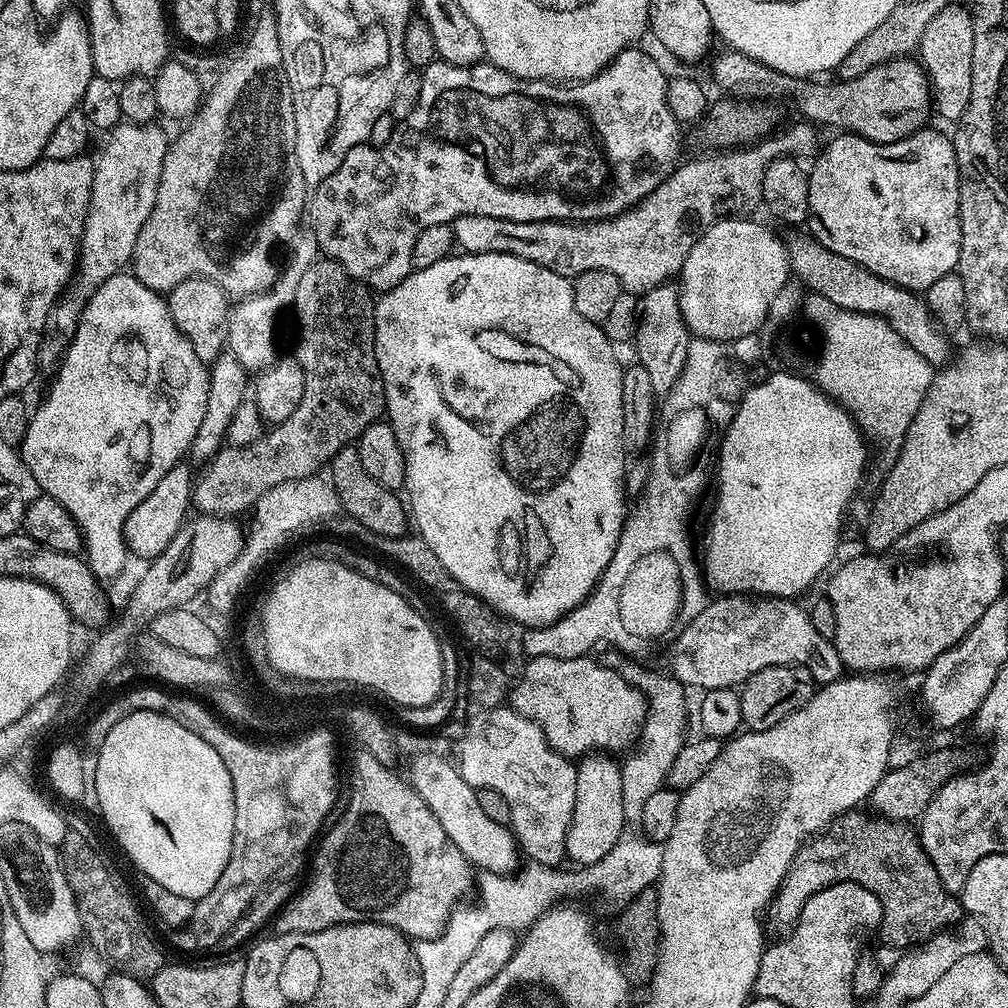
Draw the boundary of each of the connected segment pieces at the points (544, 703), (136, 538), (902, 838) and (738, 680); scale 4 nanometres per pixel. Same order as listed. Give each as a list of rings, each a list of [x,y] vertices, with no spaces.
[[[588,656],[576,658],[531,657],[519,673],[520,681],[510,688],[510,704],[532,720],[544,732],[546,742],[558,754],[583,758],[599,750],[604,754],[627,753],[639,741],[648,716],[648,699],[644,692],[624,681],[614,670],[607,669]]]
[[[184,462],[175,464],[166,474],[166,478],[162,478],[162,482],[158,482],[158,486],[154,486],[154,490],[150,490],[150,494],[146,494],[142,502],[138,502],[138,506],[130,512],[130,518],[126,518],[124,540],[133,557],[153,558],[162,554],[189,519],[188,508],[190,512],[194,472],[191,472],[186,465]]]
[[[853,810],[840,817],[842,828],[823,829],[815,839],[813,856],[828,860],[845,880],[853,880],[882,903],[882,922],[878,929],[884,945],[906,950],[923,943],[936,933],[959,923],[964,916],[961,899],[948,890],[934,870],[934,862],[920,845],[915,827],[907,823],[873,818],[864,810]]]
[[[726,594],[709,601],[702,612],[695,616],[682,631],[678,632],[668,650],[669,675],[677,679],[687,689],[700,688],[699,691],[723,691],[742,686],[745,681],[760,670],[771,665],[789,665],[806,668],[813,681],[820,686],[839,680],[844,667],[835,643],[823,638],[815,629],[805,607],[800,608],[797,601],[781,598],[753,598],[742,594]]]

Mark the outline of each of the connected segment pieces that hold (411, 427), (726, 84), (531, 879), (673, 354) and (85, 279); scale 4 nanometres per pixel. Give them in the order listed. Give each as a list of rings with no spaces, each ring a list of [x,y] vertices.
[[[453,254],[442,262],[434,262],[434,266],[415,269],[398,286],[383,293],[375,301],[376,305],[376,357],[378,358],[378,370],[382,374],[384,383],[384,406],[386,409],[387,423],[392,425],[394,434],[398,434],[398,446],[404,451],[406,462],[406,478],[404,479],[403,491],[406,495],[406,504],[410,509],[410,520],[418,527],[418,535],[424,539],[426,546],[438,554],[438,562],[446,566],[446,570],[466,590],[470,590],[478,598],[482,598],[489,606],[508,617],[513,624],[523,626],[525,629],[542,628],[554,623],[558,618],[565,616],[570,610],[574,610],[580,604],[585,603],[597,591],[600,583],[600,575],[606,570],[607,564],[614,556],[615,548],[619,544],[620,531],[624,528],[626,511],[624,512],[624,474],[626,471],[626,449],[624,446],[624,415],[622,414],[622,378],[624,377],[625,365],[620,364],[612,344],[608,341],[605,329],[594,322],[586,322],[582,314],[574,306],[572,297],[572,280],[562,274],[554,274],[554,270],[546,270],[546,266],[538,266],[538,262],[530,262],[526,258],[514,258],[510,254]]]
[[[724,50],[724,53],[712,64],[712,76],[716,84],[721,88],[721,93],[732,98],[743,98],[753,102],[780,102],[776,100],[792,100],[792,104],[801,112],[805,121],[813,125],[833,124],[836,130],[844,134],[864,136],[872,144],[893,144],[899,140],[905,140],[908,136],[919,132],[929,123],[928,115],[934,112],[932,103],[932,89],[928,82],[928,74],[923,64],[912,58],[903,60],[891,60],[882,66],[876,66],[874,70],[868,70],[857,80],[840,80],[827,88],[824,84],[816,84],[812,78],[797,78],[787,76],[754,58],[750,58],[741,52]]]
[[[634,808],[634,818],[624,819],[623,832],[619,835],[618,842],[614,844],[613,849],[606,854],[606,857],[600,859],[599,862],[585,864],[572,870],[576,872],[563,872],[563,867],[535,862],[525,863],[525,868],[523,865],[523,867],[511,874],[480,872],[474,884],[476,904],[461,903],[450,914],[446,926],[437,936],[429,940],[415,941],[414,951],[418,962],[418,970],[420,971],[422,994],[426,994],[426,992],[434,992],[436,994],[436,974],[434,972],[438,972],[438,970],[446,970],[446,990],[450,990],[450,978],[454,978],[454,974],[458,974],[458,969],[466,963],[466,958],[470,958],[470,953],[478,947],[478,938],[484,937],[485,934],[490,934],[490,930],[508,928],[511,932],[520,934],[531,928],[534,922],[538,922],[538,918],[542,918],[544,912],[550,911],[551,908],[557,907],[557,905],[567,901],[569,898],[576,898],[572,896],[588,896],[593,892],[594,895],[605,896],[606,899],[612,902],[627,904],[638,896],[644,888],[655,885],[661,872],[663,847],[657,841],[650,841],[644,834],[643,819],[644,813],[636,812],[636,808]]]
[[[675,283],[660,284],[654,290],[643,293],[640,300],[640,321],[636,324],[636,352],[639,364],[644,367],[646,374],[650,374],[650,386],[654,386],[657,397],[664,398],[672,392],[675,383],[679,381],[679,375],[687,366],[688,341],[690,333],[686,322],[682,318],[680,309],[680,297]]]
[[[122,122],[103,137],[104,145],[101,146],[100,153],[94,156],[92,165],[92,193],[90,194],[88,217],[84,223],[84,233],[80,239],[80,259],[76,265],[76,275],[72,277],[68,287],[61,292],[60,299],[52,307],[50,331],[40,344],[39,367],[41,369],[52,370],[59,365],[65,348],[74,338],[80,315],[90,297],[96,293],[98,286],[102,286],[104,280],[109,280],[111,276],[121,275],[132,263],[134,242],[138,242],[138,234],[142,230],[146,218],[150,218],[150,210],[154,210],[156,191],[160,185],[162,162],[166,158],[170,143],[170,136],[167,136],[158,125],[159,123],[156,122],[150,124]]]

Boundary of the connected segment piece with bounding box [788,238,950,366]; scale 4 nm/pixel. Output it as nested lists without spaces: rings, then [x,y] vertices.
[[[815,238],[807,239],[788,244],[788,267],[791,275],[795,279],[797,276],[809,288],[809,293],[834,302],[834,306],[842,306],[842,310],[880,316],[907,344],[914,346],[914,350],[918,350],[918,354],[922,354],[926,362],[934,366],[949,363],[949,337],[936,327],[927,303],[917,293],[878,278],[878,274],[866,270],[850,258],[842,258],[842,254],[834,254]]]

